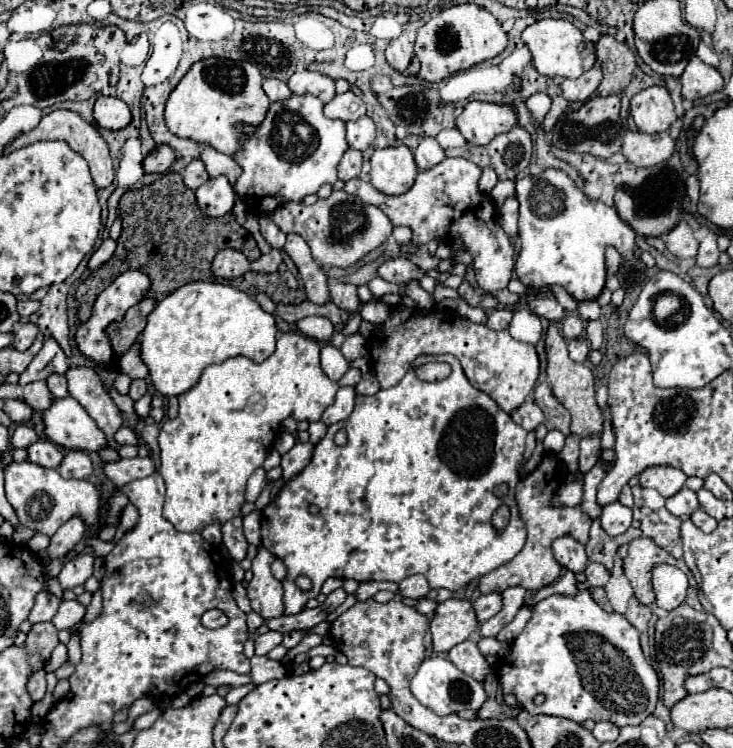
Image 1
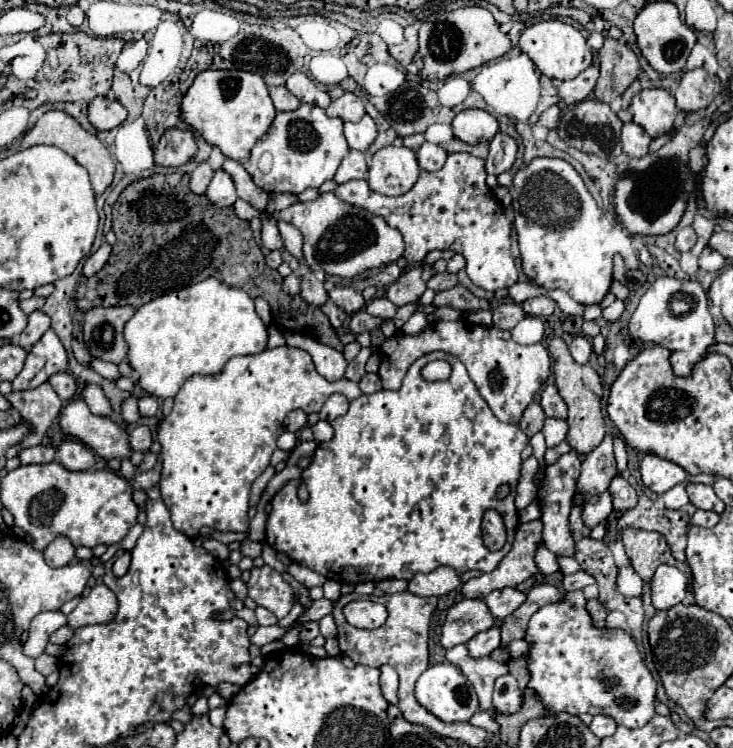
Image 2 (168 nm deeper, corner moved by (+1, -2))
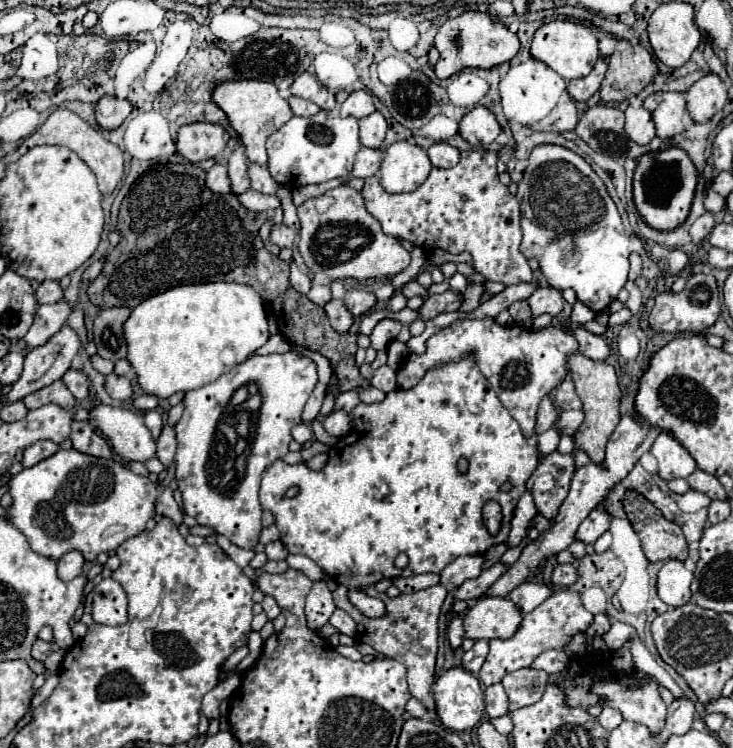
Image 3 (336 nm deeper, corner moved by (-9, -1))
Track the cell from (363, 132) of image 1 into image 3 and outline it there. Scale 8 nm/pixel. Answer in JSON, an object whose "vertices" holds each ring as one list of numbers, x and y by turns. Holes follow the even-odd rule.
{"vertices":[[374,111,372,115,364,117,358,121,360,125,360,141,364,147,372,147,372,149,378,149,386,137,386,129,388,129,388,123,384,119,384,115,380,111]]}

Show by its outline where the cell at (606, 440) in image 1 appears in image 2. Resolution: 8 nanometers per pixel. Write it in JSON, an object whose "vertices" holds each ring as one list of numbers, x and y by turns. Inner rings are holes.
{"vertices":[[608,432,598,448,594,448,580,466,580,476,576,480,576,494,586,502,588,494,602,494,608,490,612,478,616,476,616,458,612,452,612,434]]}

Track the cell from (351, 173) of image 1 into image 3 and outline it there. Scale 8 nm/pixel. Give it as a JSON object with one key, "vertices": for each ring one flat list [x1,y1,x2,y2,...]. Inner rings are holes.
{"vertices":[[362,147,356,155,354,161,354,169,352,169,352,177,360,177,360,179,368,179,368,177,376,177,380,171,380,151,378,149,368,149]]}

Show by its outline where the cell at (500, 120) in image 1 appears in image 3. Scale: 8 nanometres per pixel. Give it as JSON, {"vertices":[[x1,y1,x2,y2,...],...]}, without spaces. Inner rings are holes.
{"vertices":[[482,105,474,107,460,121,460,135,474,147,490,145,502,131,494,113]]}

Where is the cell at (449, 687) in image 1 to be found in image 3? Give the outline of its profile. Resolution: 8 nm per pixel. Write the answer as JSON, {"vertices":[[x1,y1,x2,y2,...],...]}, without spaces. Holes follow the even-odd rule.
{"vertices":[[464,667,448,669,436,679,434,701,440,721,454,731,472,729,484,717,482,685]]}

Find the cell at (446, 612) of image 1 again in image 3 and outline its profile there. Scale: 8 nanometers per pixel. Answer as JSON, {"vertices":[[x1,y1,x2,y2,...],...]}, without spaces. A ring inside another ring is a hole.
{"vertices":[[482,597,464,613,464,637,478,639,508,639,516,633,522,613,506,597]]}

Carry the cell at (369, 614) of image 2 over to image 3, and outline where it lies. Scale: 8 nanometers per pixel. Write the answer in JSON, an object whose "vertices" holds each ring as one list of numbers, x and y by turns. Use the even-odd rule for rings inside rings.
{"vertices":[[472,355,430,369,418,385,408,391,390,391,382,403,360,403,350,413,350,419,352,431,330,449,324,469,310,471,304,463,286,465,282,459,274,461,262,475,260,503,262,509,274,513,280,539,288,551,310,557,336,583,348,585,352,603,362,615,386,615,386,605,380,599,360,591,366,583,376,583,380,577,394,579,418,573,440,573,456,557,484,555,490,547,508,543,514,507,526,491,526,479,530,479,538,467,538,439,536,435,522,435,520,425,504,409],[460,457,468,461,466,473,460,473,456,467],[508,481,512,489,502,491,500,487],[292,485,300,487,300,495,286,499,284,493],[488,499,496,499,504,513,502,531,496,539,488,535,482,521,482,505],[398,553,408,555,408,567,398,569,394,565]]}

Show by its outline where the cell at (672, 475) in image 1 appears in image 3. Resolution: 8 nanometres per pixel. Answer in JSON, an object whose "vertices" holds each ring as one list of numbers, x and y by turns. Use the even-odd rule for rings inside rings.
{"vertices":[[660,433,654,441,650,453,658,461,658,475,664,481,676,479,676,477,690,477,698,467,696,461,690,457,690,453,668,433]]}

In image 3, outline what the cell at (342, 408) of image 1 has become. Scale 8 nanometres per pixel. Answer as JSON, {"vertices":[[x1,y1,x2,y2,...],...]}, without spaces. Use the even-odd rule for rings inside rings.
{"vertices":[[344,391,344,393,340,393,340,395,336,397,334,409,336,409,336,411,346,411,346,413,350,413,358,403,360,403,360,399,358,399,358,393,356,393,356,391]]}

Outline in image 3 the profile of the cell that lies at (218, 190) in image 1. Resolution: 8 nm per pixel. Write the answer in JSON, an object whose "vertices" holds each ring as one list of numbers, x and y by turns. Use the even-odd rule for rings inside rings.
{"vertices":[[238,145,228,159,228,179,234,195,242,195,250,189,250,179,246,173,246,155,242,145]]}

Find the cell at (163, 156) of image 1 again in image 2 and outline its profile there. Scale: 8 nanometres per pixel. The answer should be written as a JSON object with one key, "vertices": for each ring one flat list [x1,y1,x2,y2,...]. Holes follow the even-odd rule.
{"vertices":[[168,128,154,148,156,164,174,168,192,160,196,152,198,146,192,130,180,130,180,128]]}

